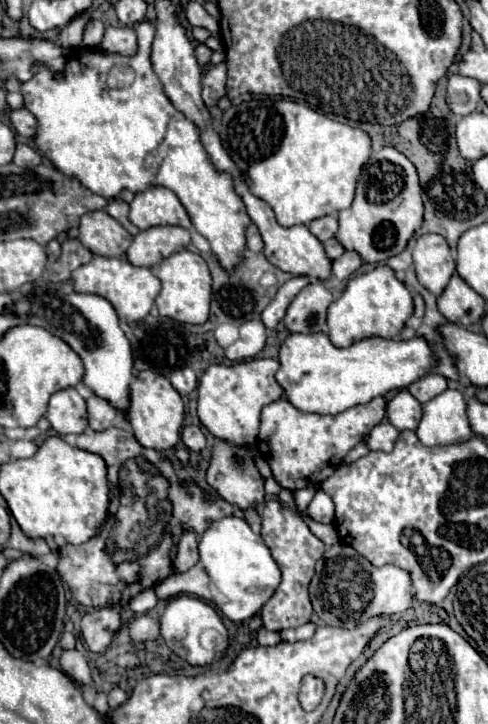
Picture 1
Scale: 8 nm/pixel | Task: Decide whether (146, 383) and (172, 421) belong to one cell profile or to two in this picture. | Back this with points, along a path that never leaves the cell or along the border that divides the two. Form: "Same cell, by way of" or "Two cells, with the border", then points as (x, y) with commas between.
Same cell, by way of (155, 401)

